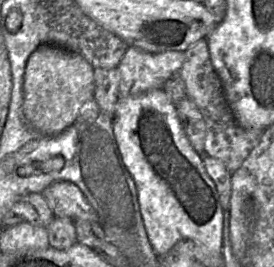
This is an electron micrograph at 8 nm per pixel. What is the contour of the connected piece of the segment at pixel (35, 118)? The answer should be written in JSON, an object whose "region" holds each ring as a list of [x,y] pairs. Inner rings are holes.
{"region":[[[44,43],[29,57],[23,81],[22,114],[25,122],[43,136],[55,136],[69,128],[84,105],[94,98],[94,68],[80,54]]]}

